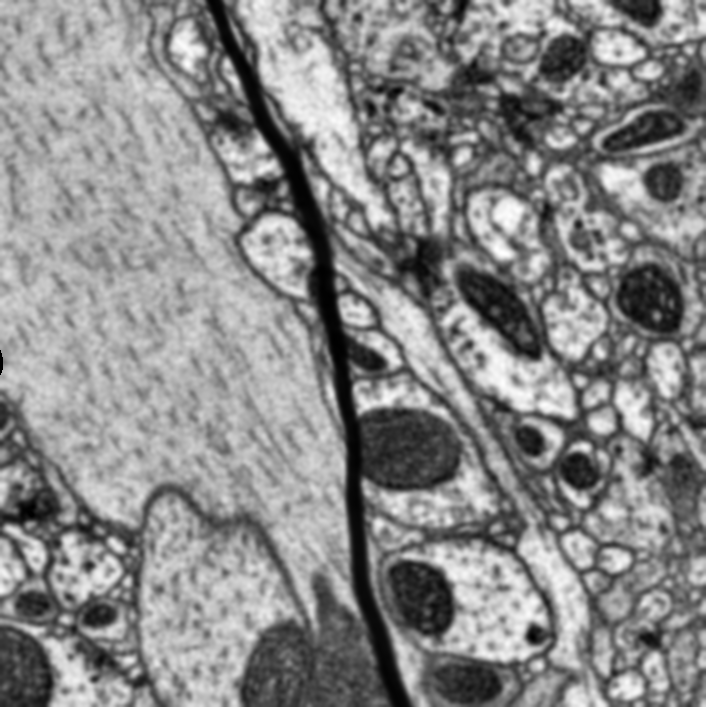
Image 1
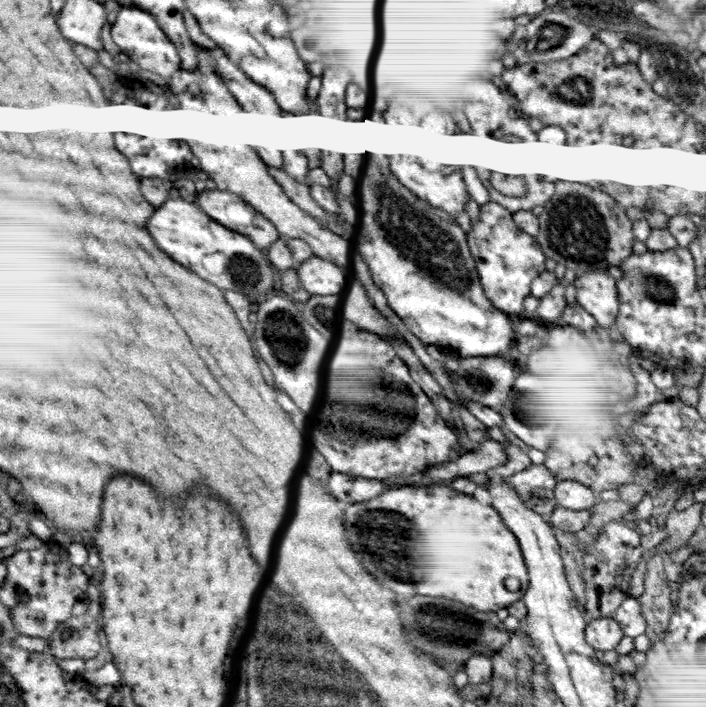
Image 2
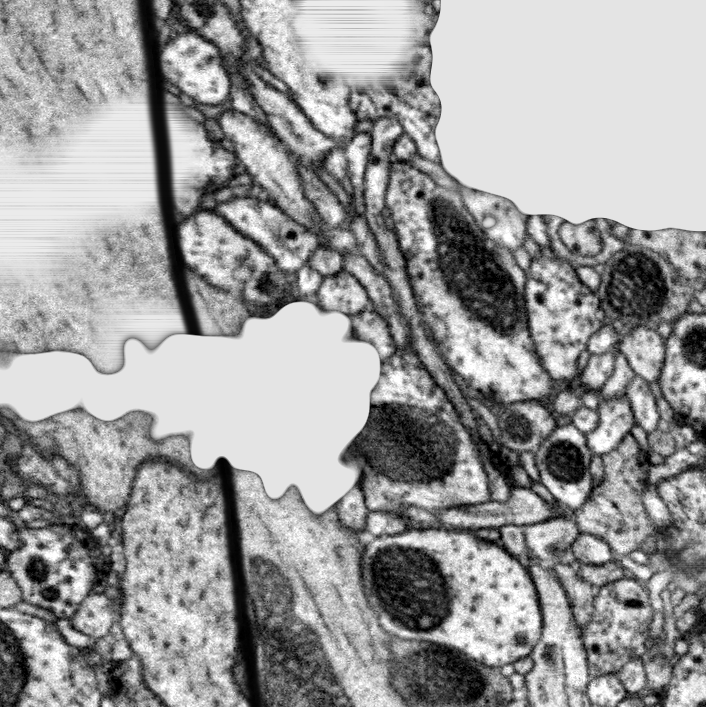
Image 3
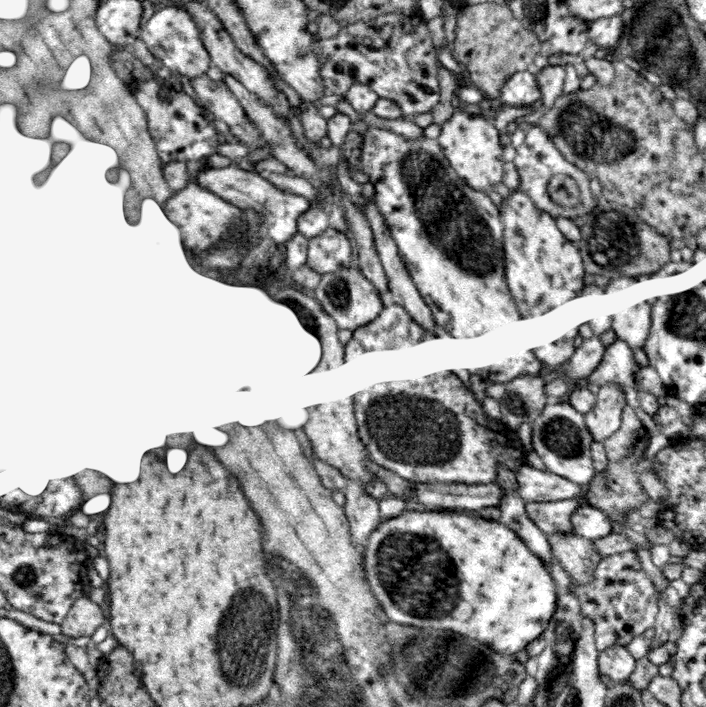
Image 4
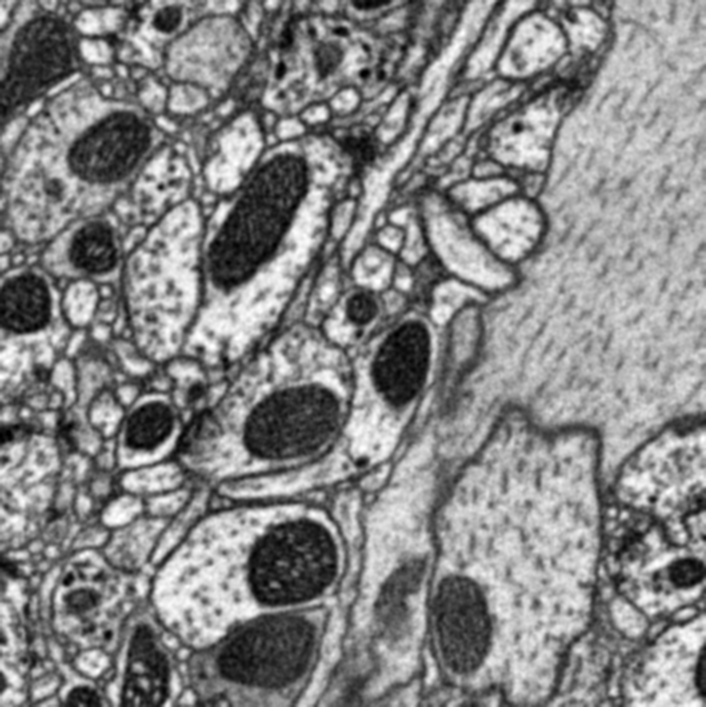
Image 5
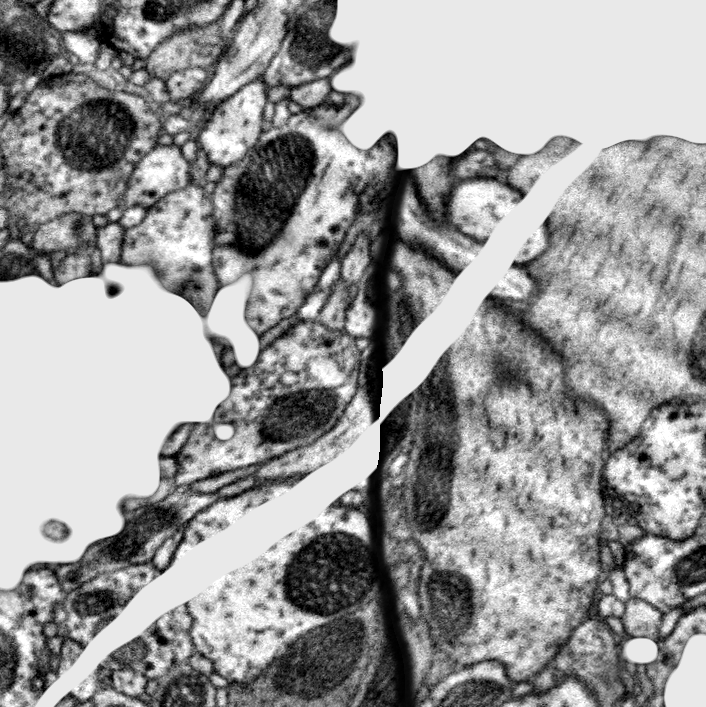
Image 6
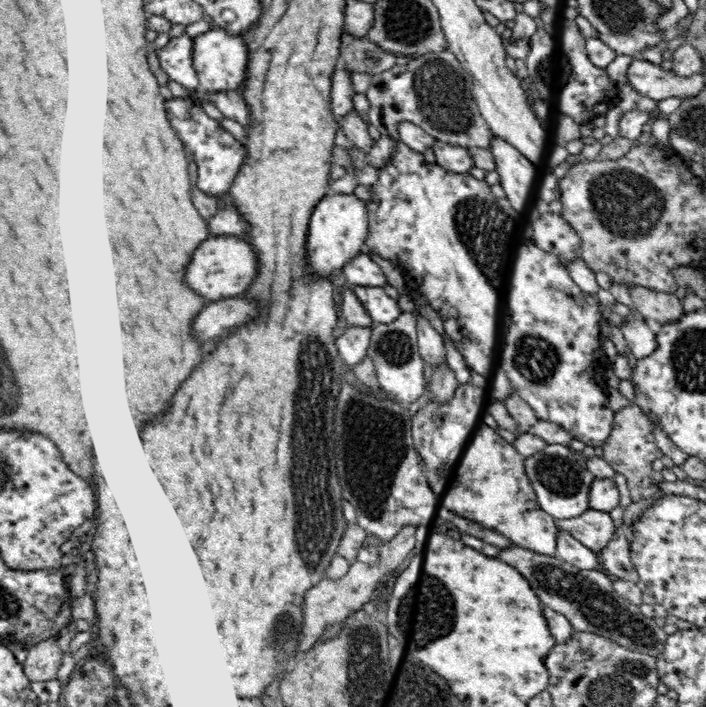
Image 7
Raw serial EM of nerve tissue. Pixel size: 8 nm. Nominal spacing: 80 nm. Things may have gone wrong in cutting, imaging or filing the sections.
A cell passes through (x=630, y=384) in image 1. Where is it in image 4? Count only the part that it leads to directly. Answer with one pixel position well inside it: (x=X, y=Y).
(x=603, y=422)

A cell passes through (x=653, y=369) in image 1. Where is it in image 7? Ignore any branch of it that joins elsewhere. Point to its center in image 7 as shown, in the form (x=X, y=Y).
(x=641, y=342)

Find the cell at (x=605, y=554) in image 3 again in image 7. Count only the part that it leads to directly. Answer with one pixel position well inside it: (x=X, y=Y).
(x=568, y=550)

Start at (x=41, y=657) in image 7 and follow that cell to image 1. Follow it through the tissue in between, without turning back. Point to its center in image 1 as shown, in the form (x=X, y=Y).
(x=102, y=619)

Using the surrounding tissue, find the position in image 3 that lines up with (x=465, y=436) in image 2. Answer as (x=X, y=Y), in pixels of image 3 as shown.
(x=499, y=483)

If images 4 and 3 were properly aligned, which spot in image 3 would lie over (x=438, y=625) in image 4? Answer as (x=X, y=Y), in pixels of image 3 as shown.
(x=425, y=636)

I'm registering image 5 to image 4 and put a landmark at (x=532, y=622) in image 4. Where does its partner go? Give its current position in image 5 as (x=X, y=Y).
(x=176, y=613)

